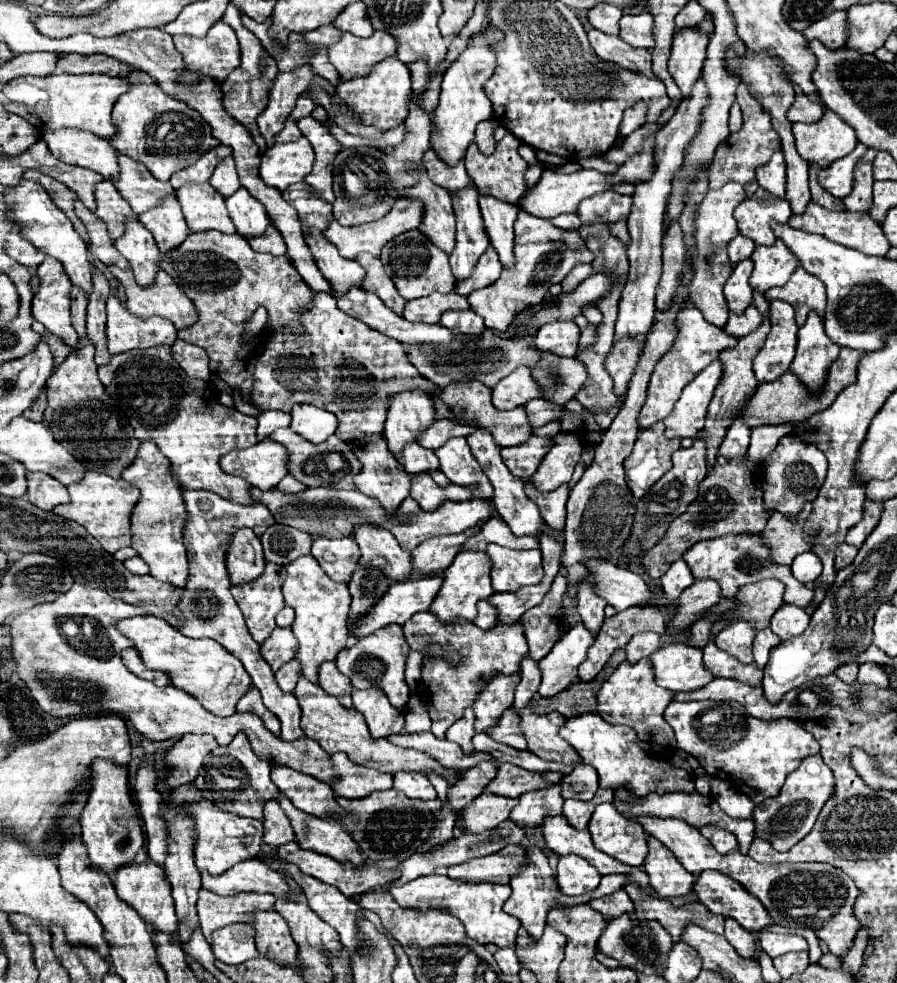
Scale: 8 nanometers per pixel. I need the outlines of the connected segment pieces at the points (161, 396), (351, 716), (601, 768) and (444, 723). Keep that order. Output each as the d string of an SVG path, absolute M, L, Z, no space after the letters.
M167 344L149 350L129 350L111 356L109 364L99 366L99 378L105 390L123 408L137 440L151 440L169 458L173 478L189 490L211 490L235 504L255 504L251 484L229 476L219 466L219 456L233 448L257 444L257 418L241 414L237 408L223 406L215 390L205 380L189 378L175 362Z
M299 676L299 682L297 682L293 694L299 700L299 706L301 706L301 712L303 712L303 716L301 716L301 730L305 732L305 736L317 740L319 746L327 754L345 752L351 762L367 766L367 768L375 768L375 770L387 772L387 774L395 774L399 770L405 770L405 772L435 770L435 772L443 774L445 778L455 778L457 776L457 772L443 768L439 762L435 762L427 754L421 754L417 750L399 748L399 746L391 744L387 738L373 740L371 734L369 734L369 728L367 728L367 724L363 720L363 716L359 716L357 710L353 710L353 708L349 710L349 708L341 706L333 696L325 694L321 686L305 680L305 676Z
M583 712L577 716L571 716L565 720L565 724L561 726L559 734L577 750L577 754L581 756L583 762L591 764L597 774L599 774L599 786L601 788L619 788L625 786L629 788L635 796L647 796L651 792L693 792L695 790L695 776L683 768L675 768L671 764L671 760L663 758L663 756L655 756L645 752L639 742L637 742L637 734L633 732L633 728L629 726L617 726L617 724L609 724L605 722L597 712Z
M417 612L403 626L403 632L405 632L405 640L411 646L411 650L419 650L419 652L423 652L423 656L427 656L427 646L431 640L441 644L445 650L459 650L463 656L463 662L457 668L449 666L449 662L441 660L441 658L437 658L437 660L423 658L423 674L421 674L421 686L419 686L417 694L421 696L421 702L425 704L425 708L431 716L431 722L433 722L431 732L437 738L445 738L447 728L463 716L463 710L467 706L473 704L473 700L475 700L473 692L481 692L481 688L485 686L485 682L489 680L489 676L493 672L515 674L515 672L519 672L519 664L521 664L521 684L515 690L513 710L523 708L541 684L541 672L537 666L539 662L527 654L527 640L525 640L521 622L513 622L513 624L499 622L493 630L483 632L483 630L475 628L475 624L465 622L465 620L455 622L455 624L443 624L431 612Z

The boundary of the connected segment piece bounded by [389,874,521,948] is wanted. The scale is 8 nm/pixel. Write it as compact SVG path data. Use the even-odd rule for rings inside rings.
M429 874L429 876L419 876L399 888L391 888L389 892L393 900L397 900L397 904L401 904L403 908L413 908L417 912L427 912L429 908L447 910L449 914L461 920L467 936L479 944L515 948L517 930L521 922L515 916L509 916L507 912L503 912L503 902L511 896L509 884L487 884L487 882L465 884L465 882L449 880L443 874Z

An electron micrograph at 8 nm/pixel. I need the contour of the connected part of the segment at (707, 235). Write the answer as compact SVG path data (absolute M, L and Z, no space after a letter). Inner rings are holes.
M729 182L719 190L707 190L699 204L699 212L695 218L695 240L697 240L697 254L693 256L693 278L687 282L687 298L689 306L703 312L705 320L715 326L725 326L727 322L727 302L723 296L723 284L731 274L731 262L727 258L727 244L739 234L737 222L733 218L735 208L745 200L745 190L737 182Z

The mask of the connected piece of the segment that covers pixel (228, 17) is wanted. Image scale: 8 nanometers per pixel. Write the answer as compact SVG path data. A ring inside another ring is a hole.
M229 4L221 20L223 20L225 24L229 24L229 26L235 30L237 40L239 40L239 46L241 46L241 64L239 64L239 68L235 68L235 72L229 74L229 78L221 84L223 108L227 110L227 114L229 114L231 118L235 118L239 124L243 124L243 126L251 132L255 144L259 146L259 154L263 154L265 148L267 148L267 144L265 144L265 140L259 136L259 128L255 126L255 120L257 120L257 116L263 112L263 108L265 108L265 104L267 104L267 92L269 92L269 88L271 88L271 84L273 84L273 80L275 80L275 76L277 76L279 70L277 70L275 60L269 58L269 56L265 56L267 52L265 52L265 48L261 48L261 42L241 24L237 6Z

